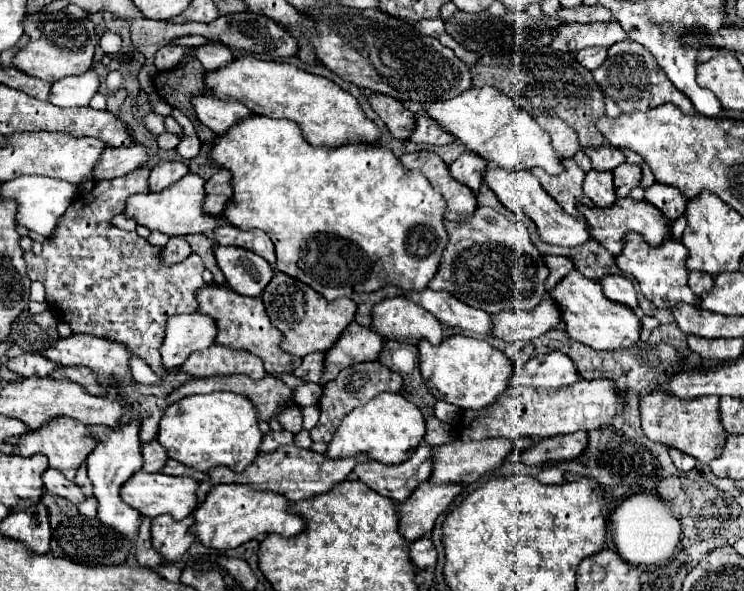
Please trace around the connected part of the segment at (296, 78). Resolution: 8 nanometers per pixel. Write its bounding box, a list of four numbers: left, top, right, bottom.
[206,55,380,147]

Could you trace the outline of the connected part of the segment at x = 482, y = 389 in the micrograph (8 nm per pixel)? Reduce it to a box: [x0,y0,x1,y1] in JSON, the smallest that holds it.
[418,335,514,409]

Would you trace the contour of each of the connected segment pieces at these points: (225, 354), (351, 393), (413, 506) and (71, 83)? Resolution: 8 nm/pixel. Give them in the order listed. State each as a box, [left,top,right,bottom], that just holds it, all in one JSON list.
[[180,343,266,379],[310,361,402,441],[400,481,460,541],[50,69,98,107]]

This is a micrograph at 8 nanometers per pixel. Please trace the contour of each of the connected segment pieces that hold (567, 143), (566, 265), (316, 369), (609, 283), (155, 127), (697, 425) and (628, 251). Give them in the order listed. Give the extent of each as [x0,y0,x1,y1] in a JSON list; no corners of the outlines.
[[536,115,582,157],[544,255,574,291],[294,351,326,383],[600,275,638,307],[142,113,164,135],[640,393,726,463],[616,233,700,309]]

